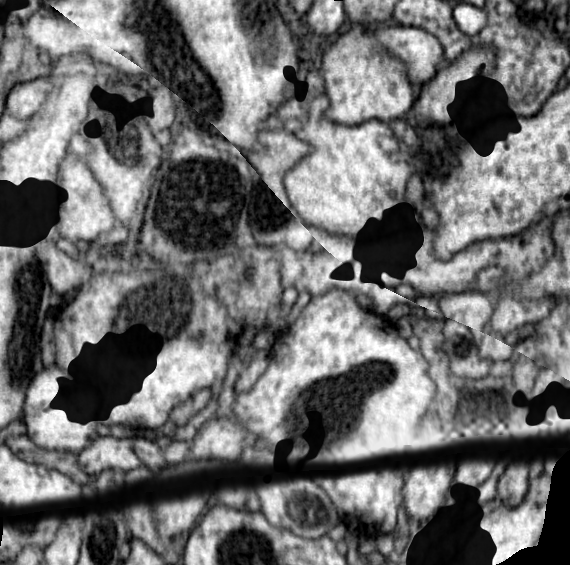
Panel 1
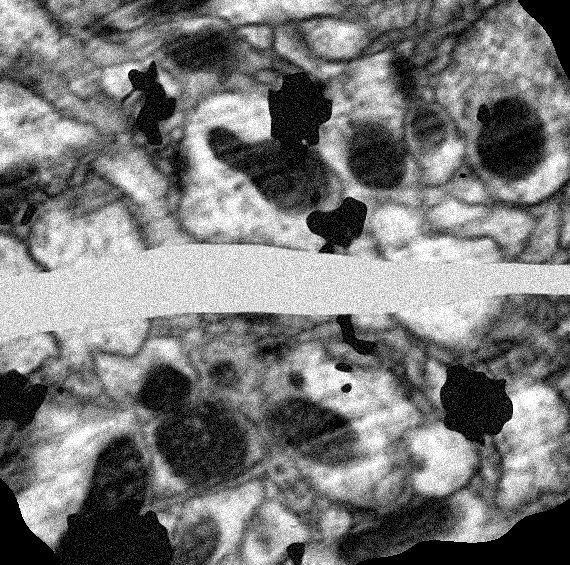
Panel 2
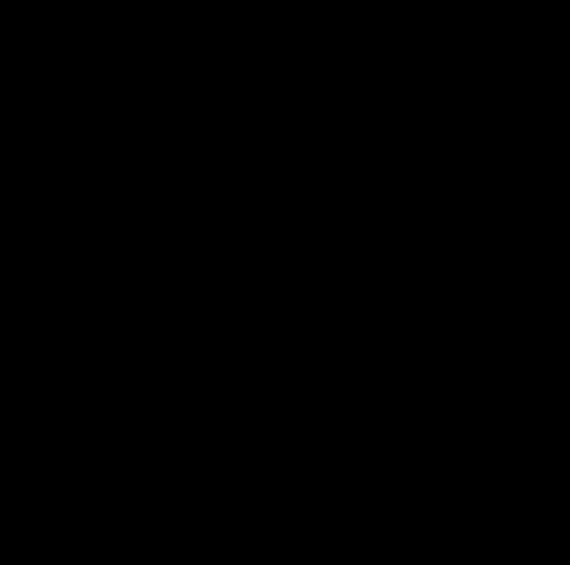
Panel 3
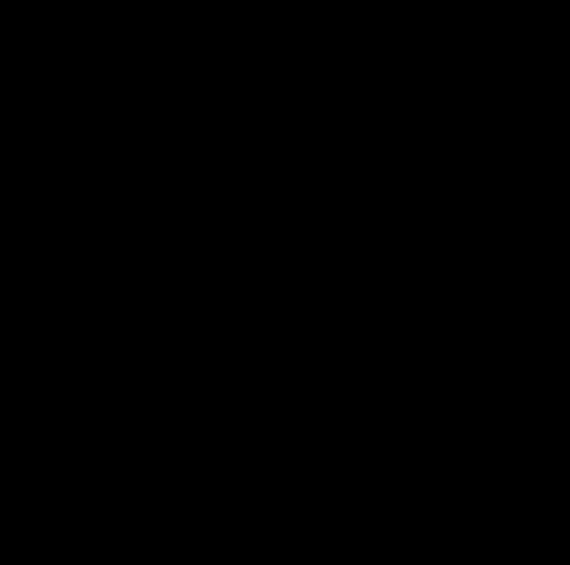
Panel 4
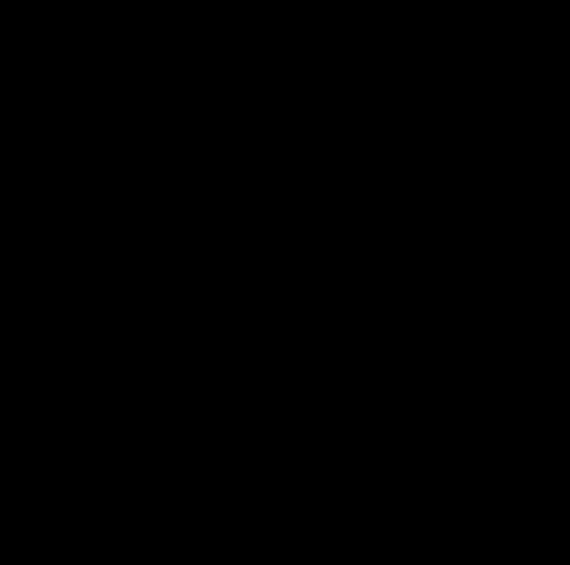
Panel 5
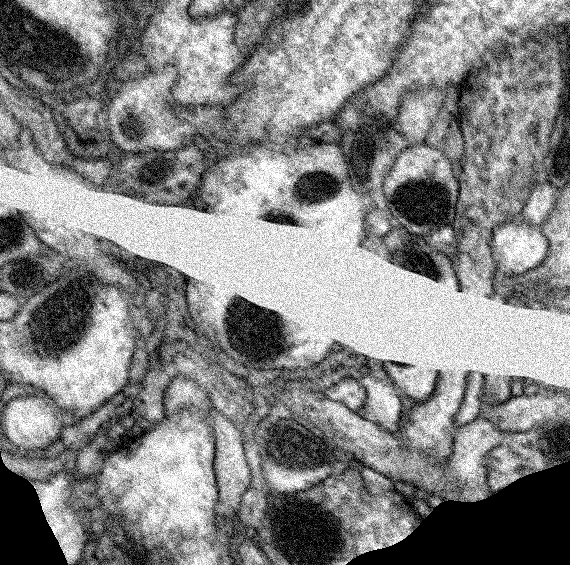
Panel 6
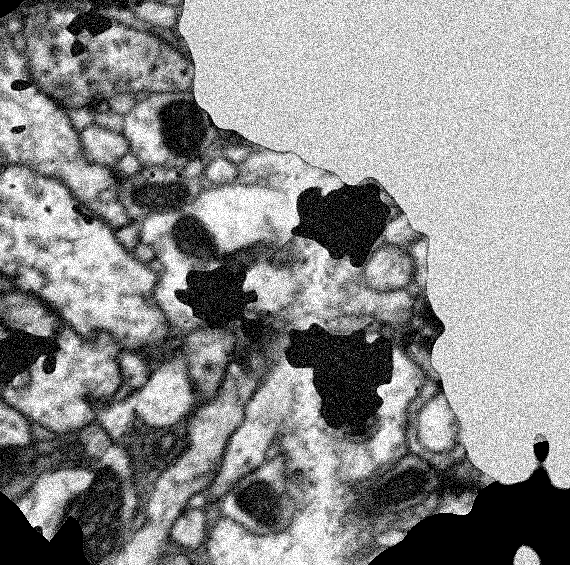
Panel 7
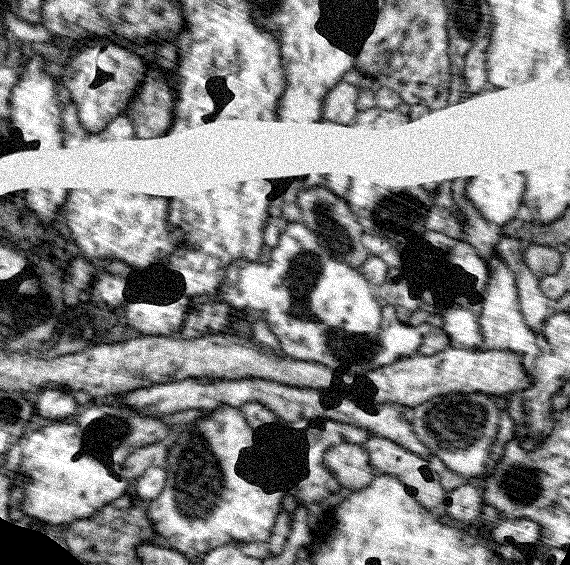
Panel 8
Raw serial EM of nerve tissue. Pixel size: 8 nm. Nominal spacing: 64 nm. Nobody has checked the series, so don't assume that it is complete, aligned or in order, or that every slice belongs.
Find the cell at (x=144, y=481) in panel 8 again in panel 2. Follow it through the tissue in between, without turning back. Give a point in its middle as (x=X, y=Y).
(x=332, y=523)

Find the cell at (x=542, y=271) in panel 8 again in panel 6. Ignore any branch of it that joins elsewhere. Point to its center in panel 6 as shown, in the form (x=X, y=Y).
(x=498, y=382)

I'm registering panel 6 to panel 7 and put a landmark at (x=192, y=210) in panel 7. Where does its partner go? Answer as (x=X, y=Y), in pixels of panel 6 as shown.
(x=340, y=194)

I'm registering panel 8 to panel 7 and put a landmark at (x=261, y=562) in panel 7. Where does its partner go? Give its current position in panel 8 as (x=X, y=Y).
(x=53, y=465)

